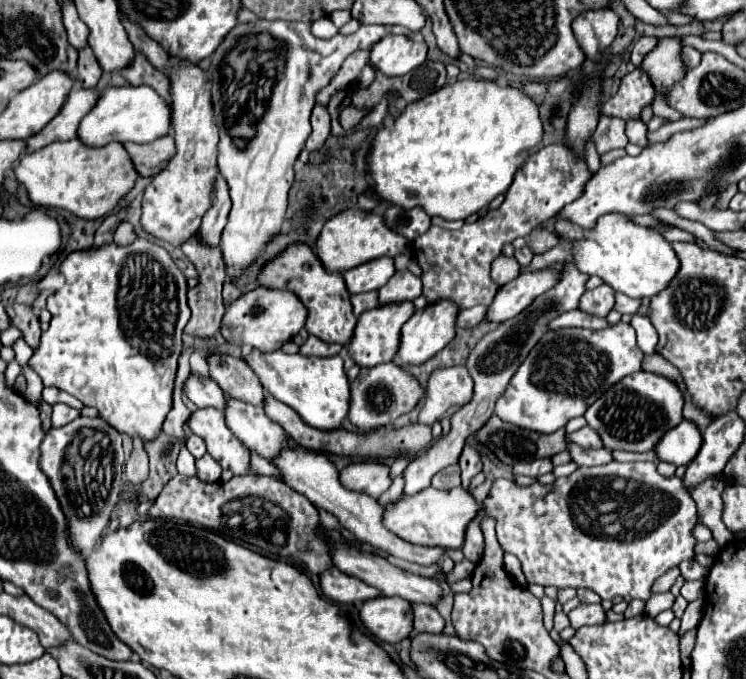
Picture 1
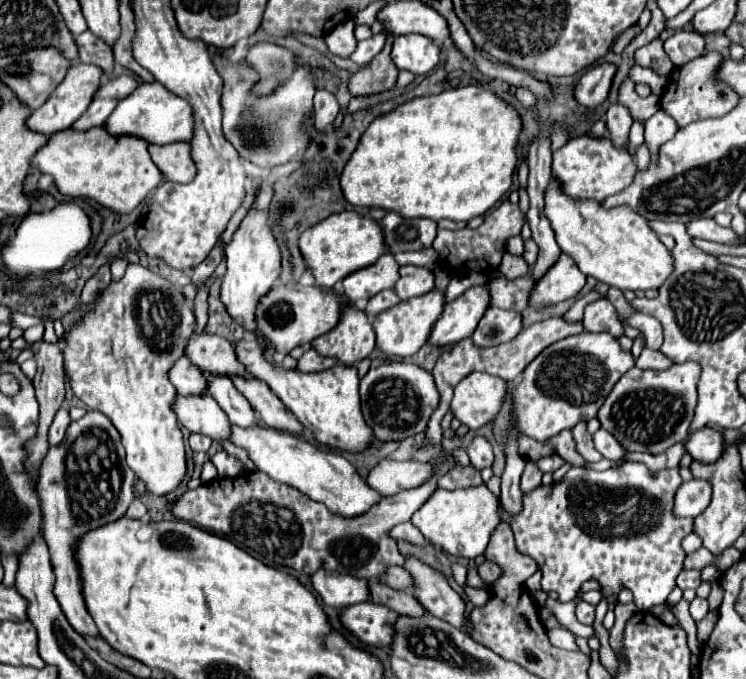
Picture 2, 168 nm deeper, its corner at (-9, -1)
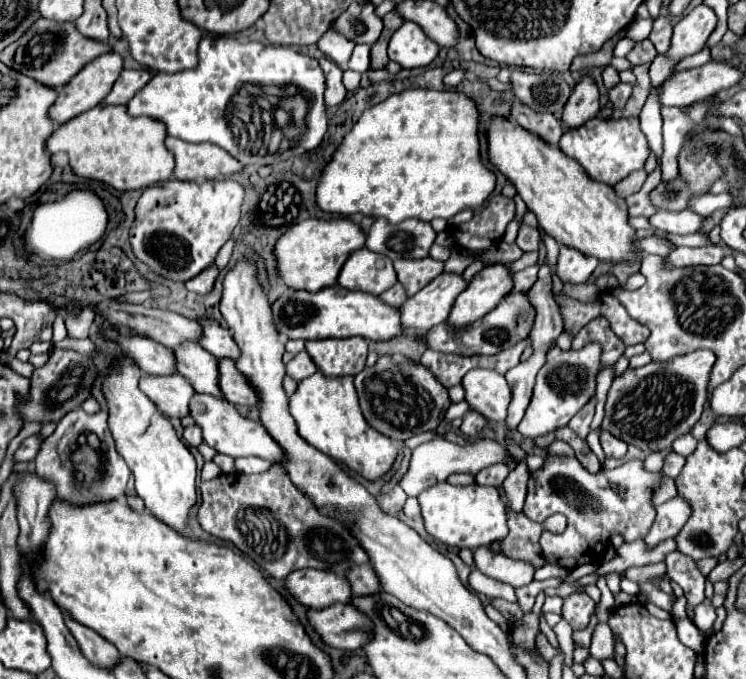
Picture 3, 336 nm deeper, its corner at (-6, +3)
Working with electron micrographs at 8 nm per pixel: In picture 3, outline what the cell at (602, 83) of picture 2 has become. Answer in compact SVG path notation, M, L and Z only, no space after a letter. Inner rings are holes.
M585 77L571 93L561 115L561 123L565 123L567 129L579 129L579 125L595 117L597 111L599 111L599 91L591 81L591 77Z

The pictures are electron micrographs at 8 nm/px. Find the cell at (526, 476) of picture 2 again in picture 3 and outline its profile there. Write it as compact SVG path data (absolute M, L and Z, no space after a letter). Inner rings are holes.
M521 461L503 481L503 491L507 495L509 501L509 509L511 511L523 511L523 501L525 501L525 493L527 493L527 481L529 481L529 469L525 465L525 461Z

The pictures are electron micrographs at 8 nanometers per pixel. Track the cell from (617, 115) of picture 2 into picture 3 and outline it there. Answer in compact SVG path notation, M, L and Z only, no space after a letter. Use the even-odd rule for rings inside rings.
M617 83L613 89L609 89L609 101L613 107L623 107L631 95L631 85L629 83Z

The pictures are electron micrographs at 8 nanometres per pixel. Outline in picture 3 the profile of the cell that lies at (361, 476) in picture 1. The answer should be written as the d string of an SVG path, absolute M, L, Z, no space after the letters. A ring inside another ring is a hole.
M431 439L427 443L421 443L417 445L412 451L411 465L409 465L409 471L405 473L403 481L399 483L403 487L403 491L407 495L413 495L417 497L423 489L439 483L439 481L445 481L449 475L453 473L469 473L469 475L477 475L481 469L489 467L489 465L495 465L495 463L509 463L509 461L515 461L519 463L519 459L515 459L499 441L495 439L477 439L473 443L467 443L467 445L455 445L455 443L449 443L445 439Z

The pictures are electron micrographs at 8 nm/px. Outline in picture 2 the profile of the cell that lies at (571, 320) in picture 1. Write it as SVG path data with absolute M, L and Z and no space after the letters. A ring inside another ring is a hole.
M552 317L552 319L546 319L546 321L540 321L540 323L530 325L530 327L524 329L518 337L514 337L514 341L508 341L506 345L496 345L496 347L482 349L482 347L476 347L470 339L462 339L460 343L456 343L450 351L446 351L446 353L438 359L438 363L436 363L436 367L434 367L434 381L436 381L436 387L438 387L438 393L440 393L440 403L438 403L436 411L432 413L432 417L430 417L430 421L428 421L425 444L421 449L426 445L439 445L442 443L442 427L440 427L440 419L442 419L442 417L448 413L448 409L450 409L450 401L452 401L452 391L454 391L454 387L456 387L458 381L464 379L468 373L472 373L472 371L484 371L484 373L490 373L490 375L502 377L502 379L506 379L506 381L512 381L512 379L516 379L516 377L526 369L526 365L528 365L532 359L536 359L536 355L538 355L542 349L546 349L546 347L552 345L554 341L560 341L560 339L570 337L570 335L578 335L578 333L582 333L582 331L586 331L584 325L582 325L582 321L568 323L564 317Z

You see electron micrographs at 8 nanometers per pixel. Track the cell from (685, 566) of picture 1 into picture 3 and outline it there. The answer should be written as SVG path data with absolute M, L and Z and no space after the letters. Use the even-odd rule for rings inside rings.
M671 551L669 555L665 555L665 565L669 579L683 587L687 597L687 617L693 619L695 607L705 599L705 577L701 575L693 559L679 551Z

